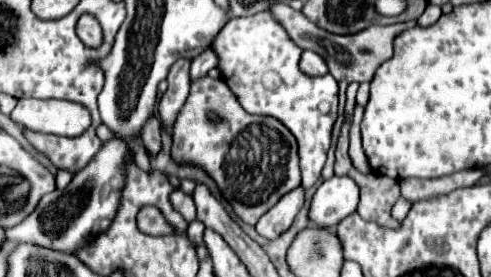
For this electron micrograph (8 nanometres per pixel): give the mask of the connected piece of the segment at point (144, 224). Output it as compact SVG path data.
M147 206L147 208L141 208L141 210L139 210L137 224L139 224L139 228L141 228L143 232L153 234L153 236L171 232L171 226L163 220L163 214L161 214L157 208L153 208L153 206Z

